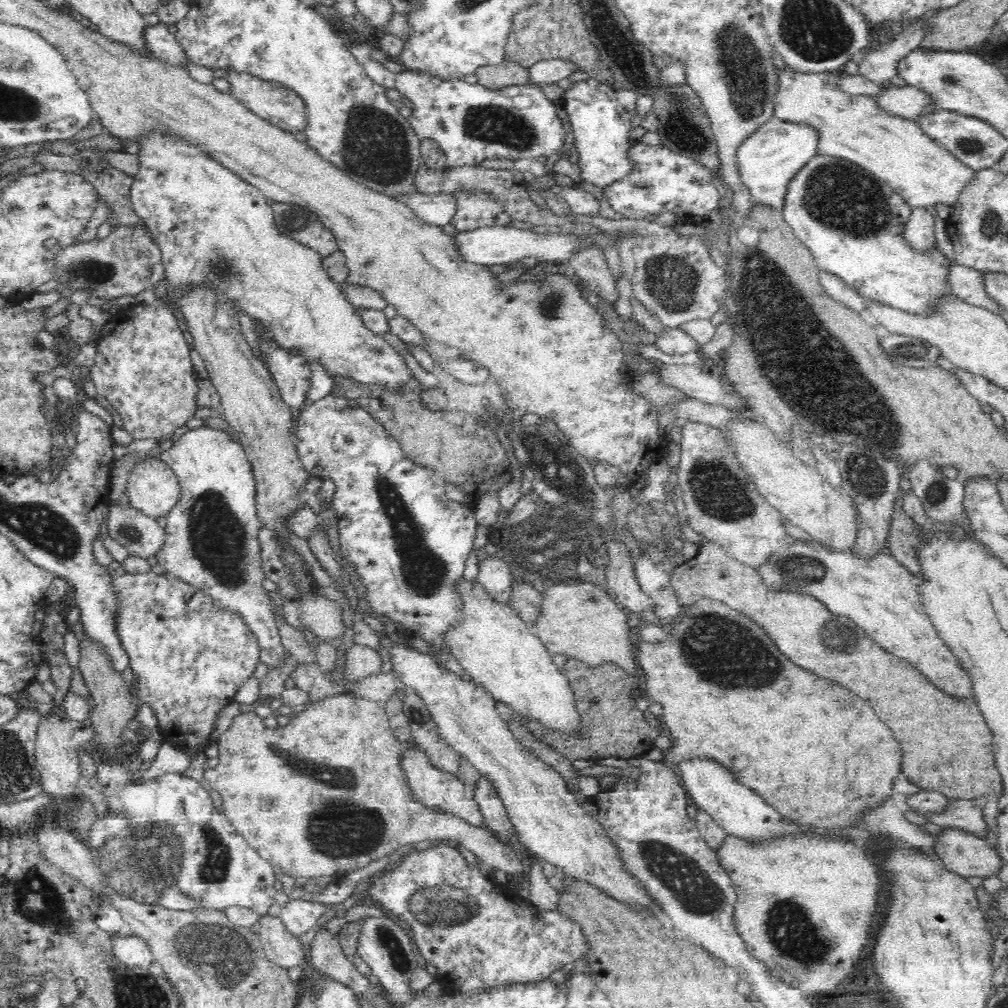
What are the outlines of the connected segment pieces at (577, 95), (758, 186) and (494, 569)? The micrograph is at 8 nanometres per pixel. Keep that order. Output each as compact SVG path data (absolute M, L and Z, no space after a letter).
M590 76L572 84L560 103L572 126L573 145L579 154L580 176L584 182L590 182L602 190L634 172L634 161L630 159L633 144L630 132L634 129L630 121L632 115L619 103L616 92L614 86Z
M773 116L765 123L758 126L756 132L752 132L746 140L738 145L735 156L737 177L739 178L741 185L747 188L751 200L755 204L761 204L766 208L776 210L777 213L782 213L784 204L786 204L786 194L788 194L788 191L786 190L790 188L792 178L798 174L798 171L801 168L804 168L804 166L810 162L811 158L814 158L814 156L817 155L817 140L818 135L816 135L814 128L805 123L794 124L782 121Z
M496 555L484 558L479 562L477 582L489 598L506 607L512 605L512 588L516 583L510 567Z

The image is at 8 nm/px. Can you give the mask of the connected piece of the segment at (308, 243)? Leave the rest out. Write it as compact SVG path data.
M274 201L271 209L274 224L292 240L299 242L321 257L339 250L335 236L308 208Z

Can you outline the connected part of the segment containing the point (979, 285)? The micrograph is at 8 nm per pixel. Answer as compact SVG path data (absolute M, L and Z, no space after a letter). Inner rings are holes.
M954 264L948 276L950 292L962 302L988 309L996 315L1004 315L1001 307L986 291L982 273L973 268Z

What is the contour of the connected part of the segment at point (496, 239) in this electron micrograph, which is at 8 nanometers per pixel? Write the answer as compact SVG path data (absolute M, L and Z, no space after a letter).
M484 226L470 230L468 232L457 232L456 245L460 247L462 257L469 263L481 264L484 266L498 266L505 264L514 264L520 260L526 260L526 263L542 263L547 264L564 264L567 263L574 254L578 254L580 250L590 250L590 248L597 248L602 253L608 248L617 248L618 242L624 238L632 238L638 236L636 231L614 231L598 232L592 236L577 236L568 231L552 230L548 233L532 232L530 229L522 230L515 227L502 226Z

